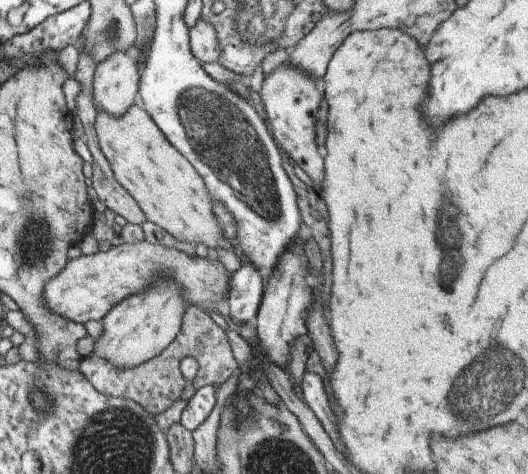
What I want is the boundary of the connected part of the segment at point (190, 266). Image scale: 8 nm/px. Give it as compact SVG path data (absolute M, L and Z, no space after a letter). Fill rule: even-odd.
M141 240L67 261L63 269L44 285L42 297L50 312L66 317L66 320L83 325L87 322L99 323L116 303L142 292L162 276L180 286L187 305L193 305L208 315L211 312L218 313L215 308L217 301L228 295L230 275L213 255L209 258L189 256L175 247L163 247Z

